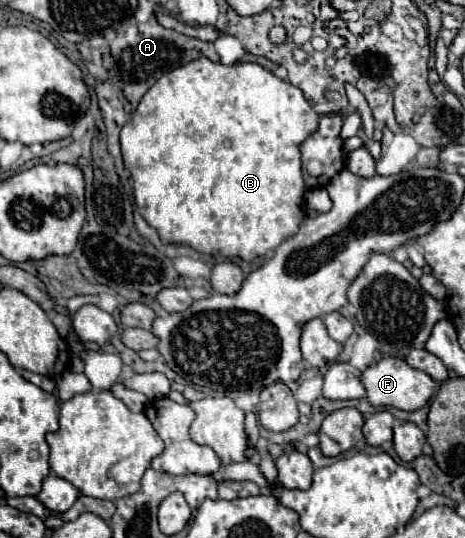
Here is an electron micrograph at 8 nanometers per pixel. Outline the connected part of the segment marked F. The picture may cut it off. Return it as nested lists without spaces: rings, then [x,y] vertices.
[[[385,357],[379,363],[371,365],[367,371],[363,371],[361,383],[367,391],[367,401],[371,405],[395,407],[395,409],[403,409],[403,411],[417,411],[423,405],[427,405],[427,401],[433,395],[433,385],[435,385],[435,381],[429,375],[409,367],[403,359],[395,359],[395,357]]]

